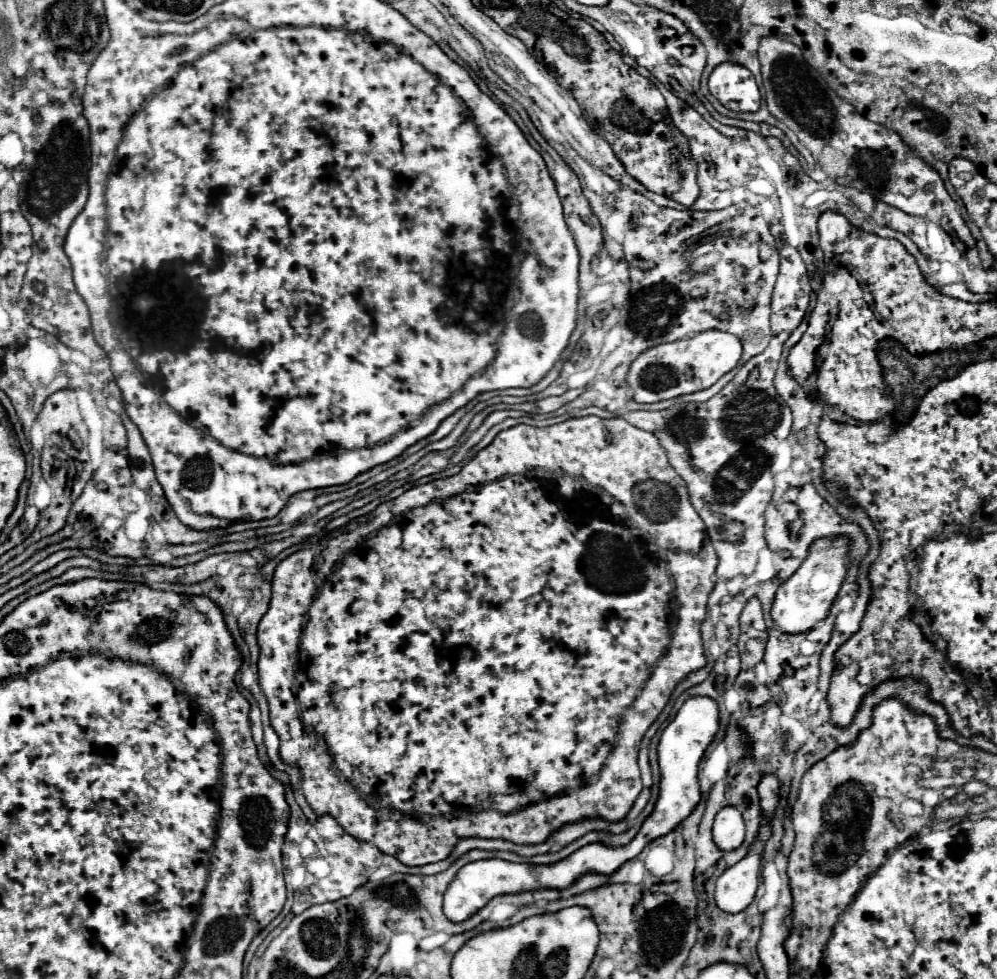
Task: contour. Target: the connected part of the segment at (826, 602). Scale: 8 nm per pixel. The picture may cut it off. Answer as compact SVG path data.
M844 537L818 539L810 549L808 559L800 565L800 569L776 591L776 599L772 605L772 621L778 625L778 629L782 629L784 633L806 633L814 629L814 625L822 623L828 617L830 605L836 599L844 581L846 563L848 541Z

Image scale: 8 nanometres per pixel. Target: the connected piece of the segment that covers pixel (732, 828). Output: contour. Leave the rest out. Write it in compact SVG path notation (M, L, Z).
M724 807L716 815L714 827L712 827L712 837L714 837L714 843L718 845L718 849L722 849L722 851L734 851L734 849L738 849L738 845L742 845L744 821L742 821L742 815L738 813L738 809Z

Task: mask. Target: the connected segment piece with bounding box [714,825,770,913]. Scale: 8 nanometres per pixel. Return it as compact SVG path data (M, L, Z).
M764 825L758 841L752 845L752 851L740 863L726 869L716 881L714 897L716 897L716 905L722 911L740 913L752 903L758 887L758 875L760 875L760 853L768 835L770 835L770 827Z

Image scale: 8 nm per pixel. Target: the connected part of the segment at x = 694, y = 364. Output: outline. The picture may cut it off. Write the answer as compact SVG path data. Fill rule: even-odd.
M702 331L688 339L664 343L644 351L628 371L628 385L636 403L658 403L678 395L696 393L712 387L722 375L732 371L742 357L742 345L736 335L724 331Z

